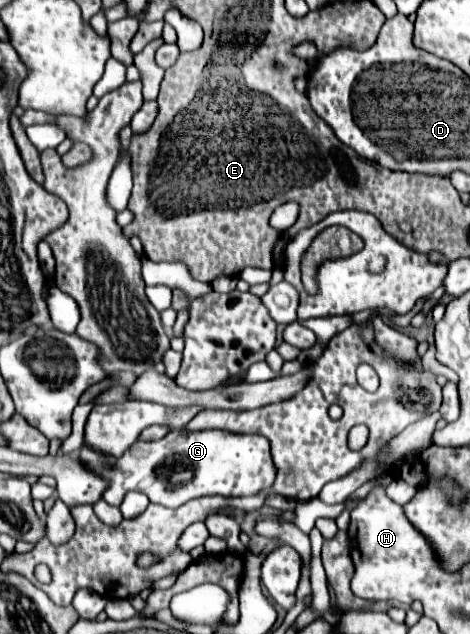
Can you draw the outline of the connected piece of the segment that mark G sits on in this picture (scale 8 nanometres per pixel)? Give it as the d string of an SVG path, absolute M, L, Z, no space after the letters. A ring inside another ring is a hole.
M172 429L158 441L136 441L118 459L82 447L80 459L92 471L110 481L110 489L104 493L104 501L114 507L118 507L130 491L142 491L148 495L150 503L158 503L170 509L176 509L198 497L252 497L270 489L276 479L270 441L264 435L242 435L222 429Z

